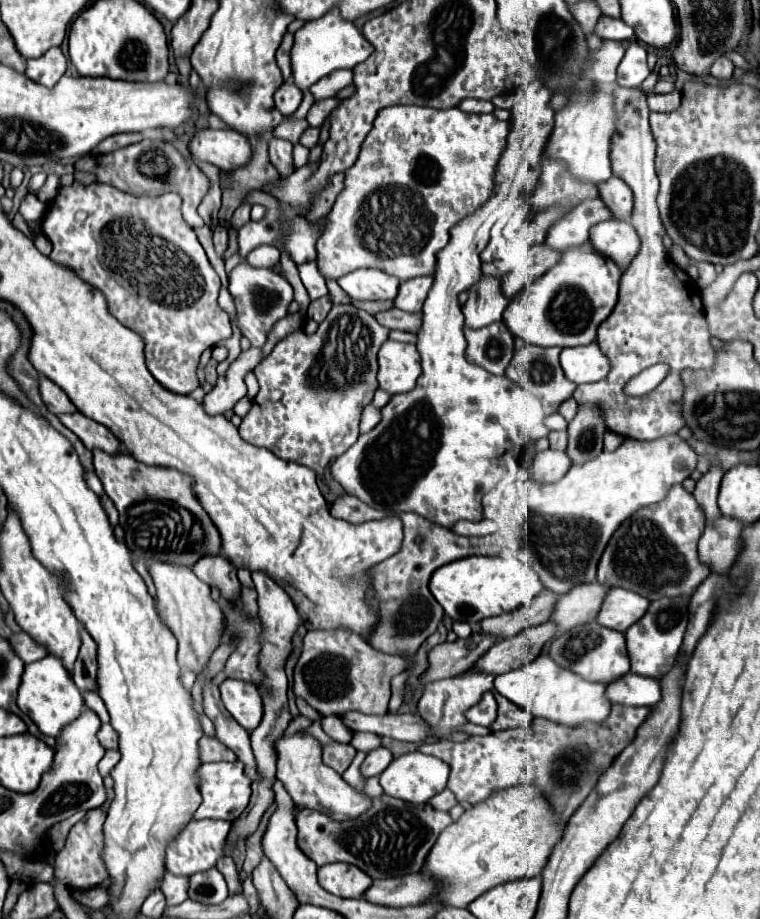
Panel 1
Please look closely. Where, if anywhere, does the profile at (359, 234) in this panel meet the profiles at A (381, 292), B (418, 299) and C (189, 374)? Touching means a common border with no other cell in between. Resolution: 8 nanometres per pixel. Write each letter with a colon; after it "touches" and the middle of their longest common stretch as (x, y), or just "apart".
A: touches (374, 268)
B: touches (417, 276)
C: apart

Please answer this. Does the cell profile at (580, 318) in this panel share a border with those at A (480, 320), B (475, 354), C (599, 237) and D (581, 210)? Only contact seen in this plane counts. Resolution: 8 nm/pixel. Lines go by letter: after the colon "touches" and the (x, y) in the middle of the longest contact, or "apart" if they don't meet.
A: touches (503, 312)
B: touches (507, 328)
C: touches (605, 255)
D: touches (575, 245)

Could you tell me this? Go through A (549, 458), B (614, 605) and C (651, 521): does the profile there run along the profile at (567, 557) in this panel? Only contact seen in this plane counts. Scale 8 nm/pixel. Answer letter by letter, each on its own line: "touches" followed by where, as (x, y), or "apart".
A: touches (552, 482)
B: apart
C: touches (626, 519)

